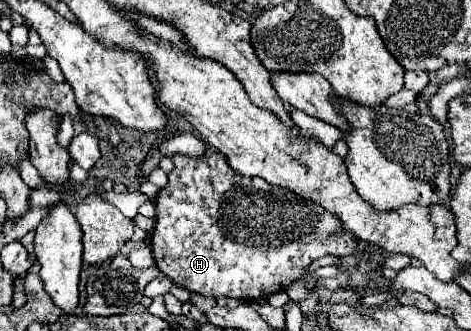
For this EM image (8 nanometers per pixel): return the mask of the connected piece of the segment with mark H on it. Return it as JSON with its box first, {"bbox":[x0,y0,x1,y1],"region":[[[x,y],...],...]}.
{"bbox":[152,148,358,300],"region":[[[208,148],[206,156],[200,160],[174,154],[172,162],[174,170],[168,174],[168,184],[156,198],[152,252],[160,272],[190,292],[212,298],[232,296],[238,300],[258,300],[286,290],[322,256],[350,256],[358,252],[358,240],[342,228],[338,216],[332,216],[332,212],[326,212],[318,204],[280,186],[272,186],[262,178],[246,178],[234,172],[226,162],[226,156],[216,148]]]}

